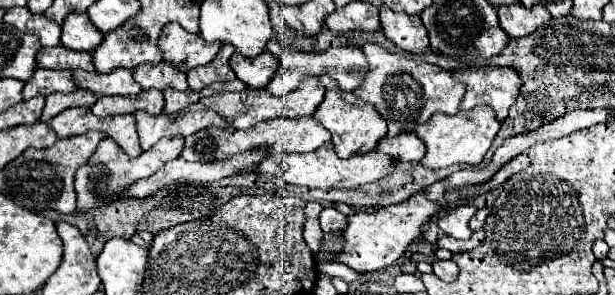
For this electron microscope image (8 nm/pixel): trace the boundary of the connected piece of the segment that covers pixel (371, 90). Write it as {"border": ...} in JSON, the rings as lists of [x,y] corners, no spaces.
{"border":[[[366,43],[362,51],[370,63],[370,69],[364,77],[364,83],[352,93],[366,103],[374,103],[376,111],[388,123],[386,137],[396,137],[400,133],[412,133],[418,125],[426,123],[434,113],[456,115],[460,111],[458,105],[464,97],[464,85],[454,81],[450,71],[430,65],[430,63],[418,63],[404,55],[394,55],[370,43]]]}

